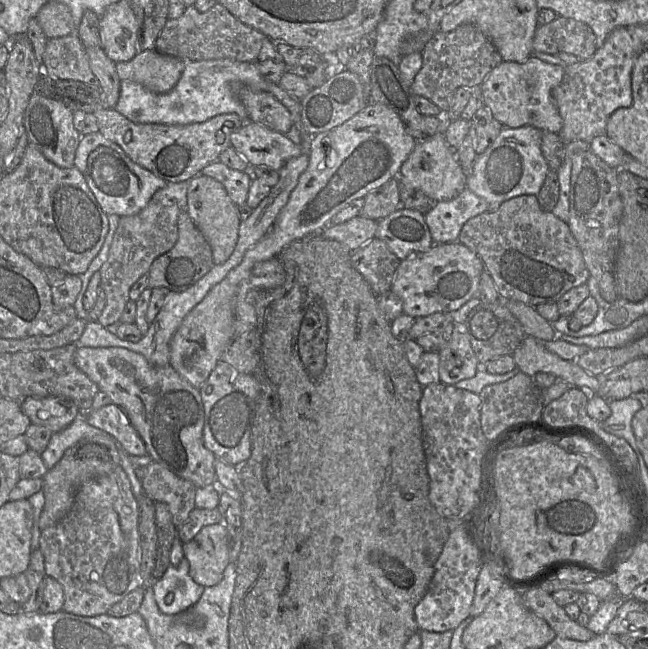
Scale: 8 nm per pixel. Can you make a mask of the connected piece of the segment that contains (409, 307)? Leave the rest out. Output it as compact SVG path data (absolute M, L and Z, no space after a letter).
M461 242L433 244L429 250L400 261L391 291L402 301L403 313L411 317L449 313L477 295L483 271L484 264L480 257Z

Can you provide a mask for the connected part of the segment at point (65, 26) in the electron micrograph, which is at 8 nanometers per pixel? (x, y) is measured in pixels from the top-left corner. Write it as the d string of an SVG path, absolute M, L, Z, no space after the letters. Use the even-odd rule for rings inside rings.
M56 1L46 3L35 18L48 39L75 33L70 9L63 3Z

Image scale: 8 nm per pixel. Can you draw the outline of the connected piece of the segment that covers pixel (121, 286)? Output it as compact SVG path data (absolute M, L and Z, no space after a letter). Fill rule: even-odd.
M150 199L148 204L137 214L121 216L120 222L115 231L107 260L99 269L101 278L101 288L106 295L105 306L97 319L104 327L116 322L120 322L126 303L130 300L129 292L132 285L144 274L147 274L152 262L160 255L169 251L178 239L178 216L180 209L177 205L163 205L162 203Z

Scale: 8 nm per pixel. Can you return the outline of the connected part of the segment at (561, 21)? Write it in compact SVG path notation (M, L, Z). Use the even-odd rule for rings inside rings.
M561 16L537 26L533 39L533 51L552 55L568 53L580 61L590 59L596 50L596 36L587 24Z

